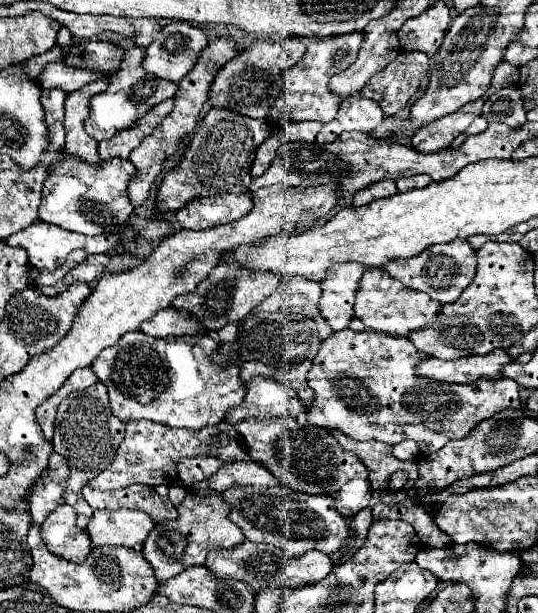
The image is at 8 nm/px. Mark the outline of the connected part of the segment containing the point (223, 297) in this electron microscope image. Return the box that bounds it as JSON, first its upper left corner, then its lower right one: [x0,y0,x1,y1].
[173,262,281,332]

